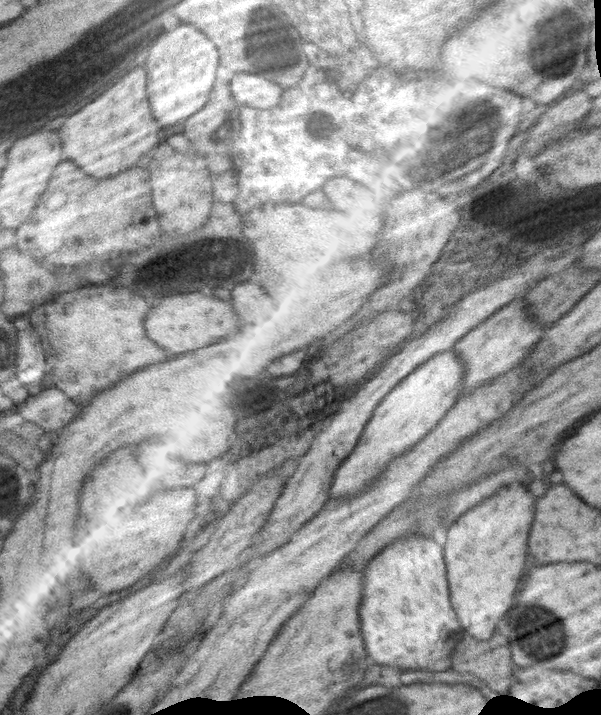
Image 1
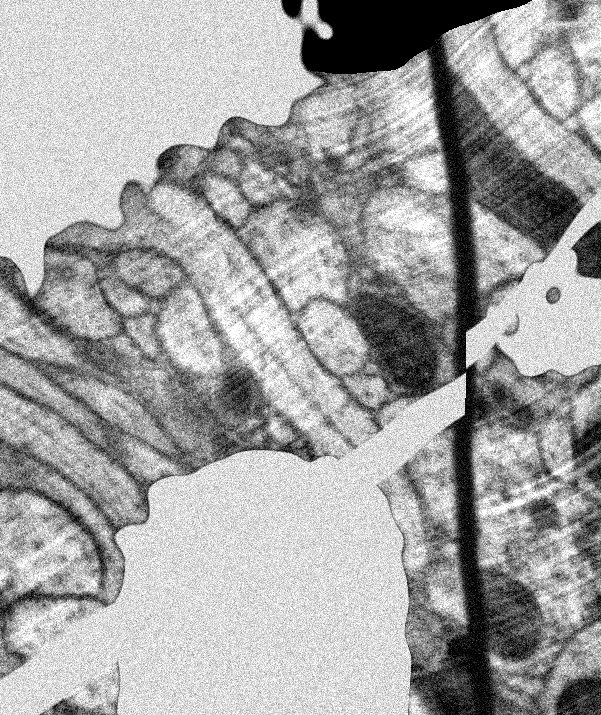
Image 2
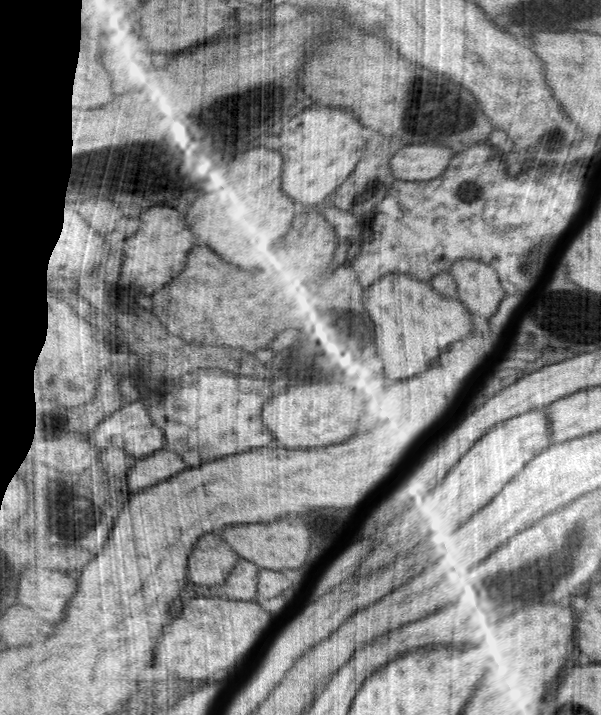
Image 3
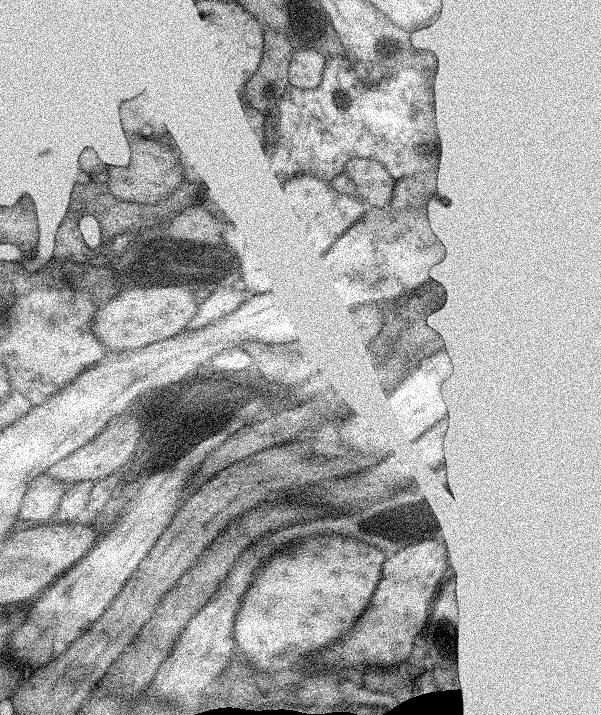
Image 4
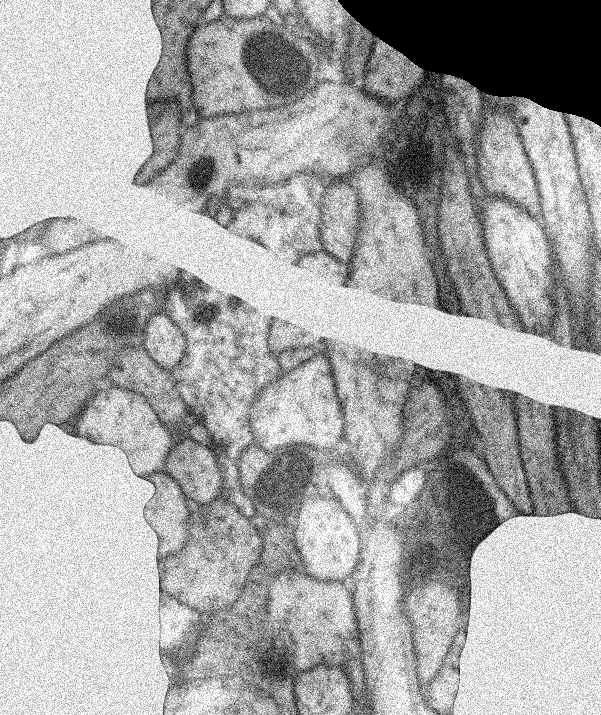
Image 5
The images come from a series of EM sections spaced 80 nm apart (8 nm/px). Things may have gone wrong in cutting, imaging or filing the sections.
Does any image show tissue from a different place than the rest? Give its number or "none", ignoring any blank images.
none

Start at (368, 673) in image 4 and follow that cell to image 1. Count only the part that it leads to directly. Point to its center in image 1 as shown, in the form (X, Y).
(493, 662)

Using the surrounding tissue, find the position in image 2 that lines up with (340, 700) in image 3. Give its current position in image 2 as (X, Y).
(36, 478)

